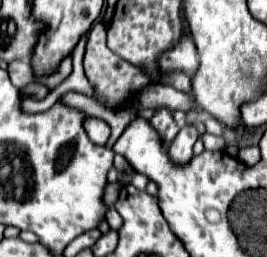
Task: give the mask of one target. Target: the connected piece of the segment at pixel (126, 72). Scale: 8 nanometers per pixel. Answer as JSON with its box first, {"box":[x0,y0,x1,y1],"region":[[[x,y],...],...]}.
{"box":[84,23,150,105],"region":[[[96,23],[88,33],[88,45],[86,45],[86,55],[84,55],[84,71],[86,71],[86,77],[96,85],[98,93],[104,95],[108,101],[112,101],[112,105],[120,103],[124,99],[132,99],[140,87],[150,83],[150,79],[146,79],[146,75],[142,71],[138,71],[138,67],[126,63],[122,57],[114,55],[108,49],[106,25],[104,23]]]}

